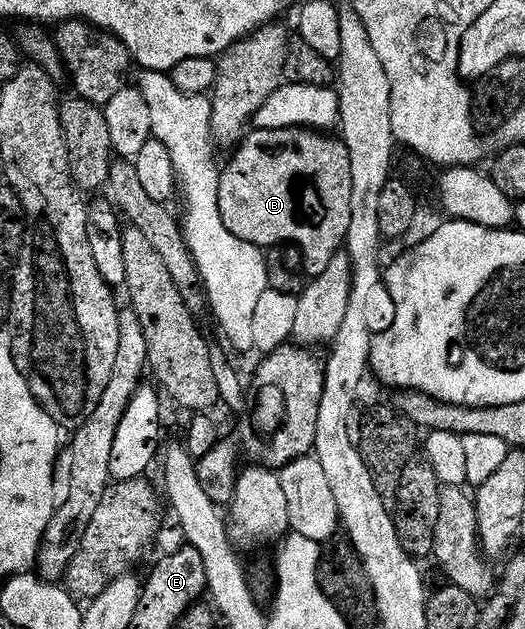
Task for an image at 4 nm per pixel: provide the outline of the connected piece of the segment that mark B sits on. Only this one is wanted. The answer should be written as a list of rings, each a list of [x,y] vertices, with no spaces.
[[[302,126],[280,130],[252,129],[234,147],[231,163],[219,175],[219,207],[221,220],[233,236],[260,248],[275,248],[279,242],[292,242],[303,253],[303,266],[308,279],[321,276],[325,268],[344,249],[349,232],[353,176],[349,168],[349,152],[338,137]]]

